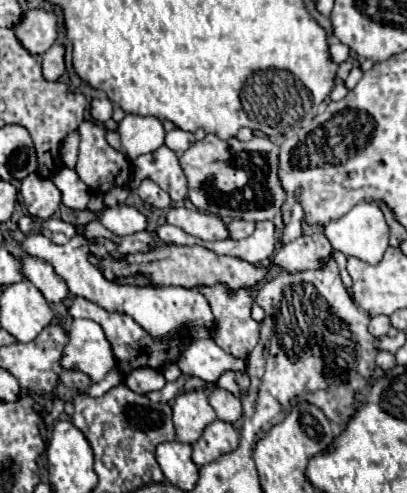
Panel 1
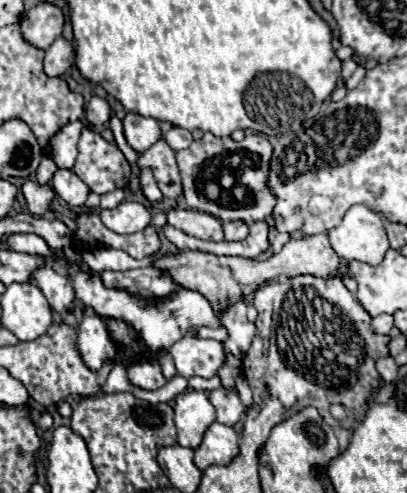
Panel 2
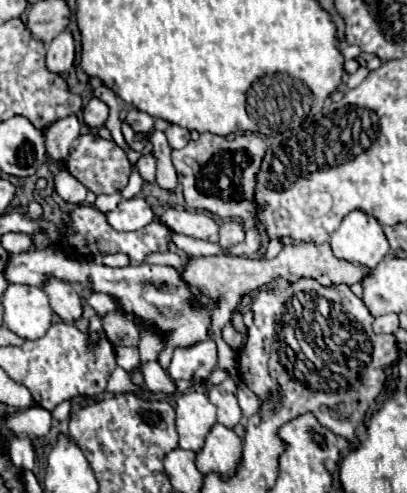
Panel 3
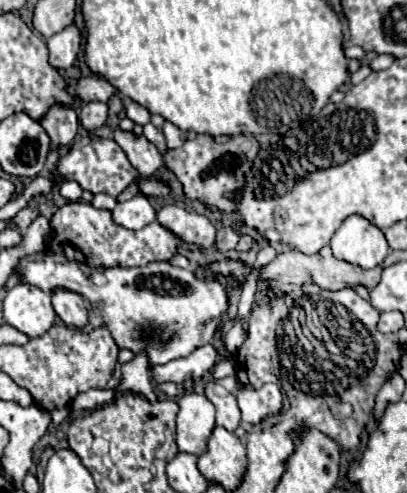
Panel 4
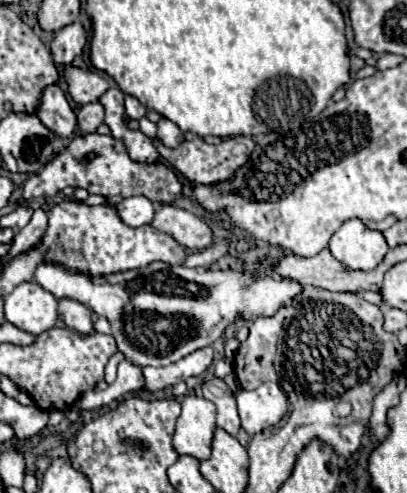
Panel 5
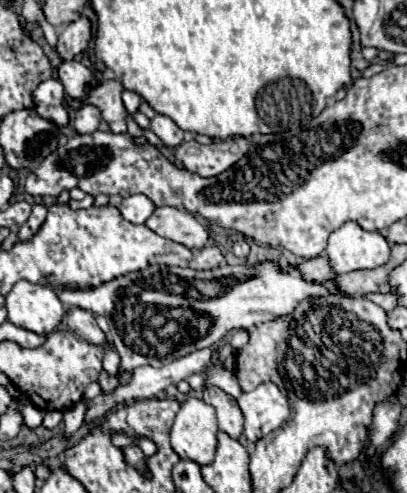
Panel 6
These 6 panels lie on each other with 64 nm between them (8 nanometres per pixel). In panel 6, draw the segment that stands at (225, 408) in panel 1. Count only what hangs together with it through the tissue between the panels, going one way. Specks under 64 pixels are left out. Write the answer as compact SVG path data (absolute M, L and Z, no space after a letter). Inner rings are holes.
M208 388L204 390L204 402L216 410L222 432L226 432L230 438L238 438L244 432L244 416L232 396L224 394L220 388Z

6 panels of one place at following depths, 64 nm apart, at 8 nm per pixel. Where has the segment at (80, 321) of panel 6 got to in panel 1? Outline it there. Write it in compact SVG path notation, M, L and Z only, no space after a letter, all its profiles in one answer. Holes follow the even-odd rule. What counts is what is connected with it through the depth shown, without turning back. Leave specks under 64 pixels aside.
M22 254L22 272L52 304L60 304L70 294L68 286L64 284L64 278L58 276L54 268L44 260Z

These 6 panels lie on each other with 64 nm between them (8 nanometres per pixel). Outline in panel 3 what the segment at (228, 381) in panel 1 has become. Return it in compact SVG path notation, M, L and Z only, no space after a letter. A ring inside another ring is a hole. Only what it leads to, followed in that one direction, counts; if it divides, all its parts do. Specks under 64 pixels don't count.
M292 244L292 246L284 246L282 252L272 258L272 260L250 260L250 258L238 258L238 256L228 256L228 254L220 254L220 256L202 256L202 258L190 258L186 262L186 266L182 268L184 272L184 280L192 286L198 288L208 300L212 300L216 304L216 310L212 312L212 340L216 342L218 348L218 366L228 370L230 376L238 376L238 362L236 362L236 352L222 340L222 328L230 322L232 310L238 306L240 298L246 292L254 292L258 290L262 284L268 284L272 280L284 278L286 282L296 282L300 278L314 278L318 280L322 286L332 286L332 284L356 284L362 282L364 276L368 276L368 268L360 266L360 264L352 264L346 260L340 260L332 254L330 244Z

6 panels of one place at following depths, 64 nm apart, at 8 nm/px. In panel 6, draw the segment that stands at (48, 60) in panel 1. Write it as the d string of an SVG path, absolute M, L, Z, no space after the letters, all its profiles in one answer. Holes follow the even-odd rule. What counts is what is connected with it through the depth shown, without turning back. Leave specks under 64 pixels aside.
M80 16L76 22L62 26L58 34L56 52L62 60L72 60L76 54L86 50L90 38L92 38L92 24L86 16Z

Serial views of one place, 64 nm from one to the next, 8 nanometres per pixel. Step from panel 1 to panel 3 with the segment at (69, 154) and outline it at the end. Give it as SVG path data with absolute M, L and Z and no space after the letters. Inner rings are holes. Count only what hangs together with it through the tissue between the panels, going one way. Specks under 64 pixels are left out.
M66 116L44 128L44 134L48 156L64 162L74 146L74 140L80 136L80 122L76 116Z

